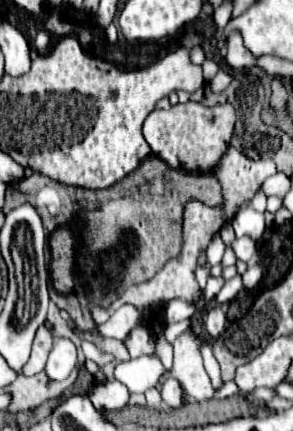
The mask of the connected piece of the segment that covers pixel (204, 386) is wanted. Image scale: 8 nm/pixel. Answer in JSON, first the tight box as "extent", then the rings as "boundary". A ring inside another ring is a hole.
{"extent":[160,331,214,401],"boundary":[[[190,331],[182,333],[174,341],[174,367],[160,381],[166,381],[168,377],[178,379],[196,401],[214,397],[214,387],[202,363],[200,341]]]}

